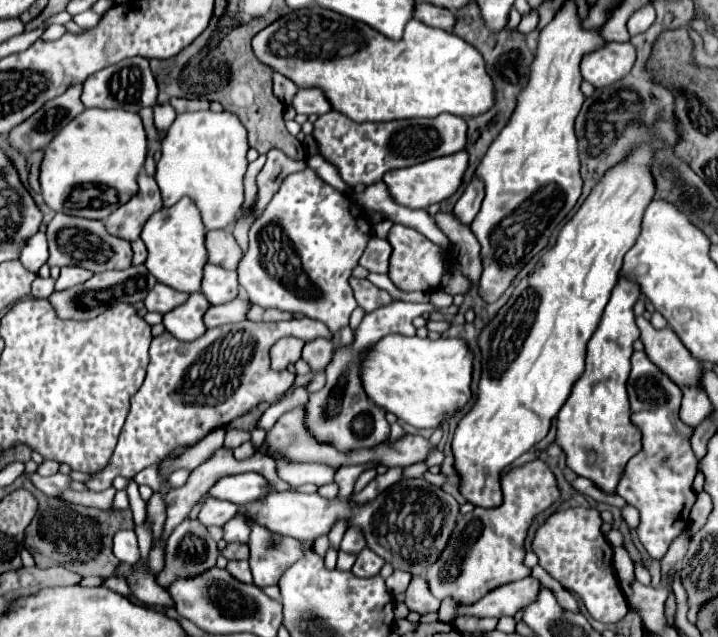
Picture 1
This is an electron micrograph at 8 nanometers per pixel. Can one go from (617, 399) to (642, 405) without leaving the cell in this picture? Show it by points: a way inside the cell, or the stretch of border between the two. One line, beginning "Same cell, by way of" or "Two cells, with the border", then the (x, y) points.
Two cells, with the border (619, 482), (629, 459), (642, 451), (642, 433), (631, 421), (630, 401), (626, 388), (630, 372), (632, 371), (630, 358), (634, 351)

